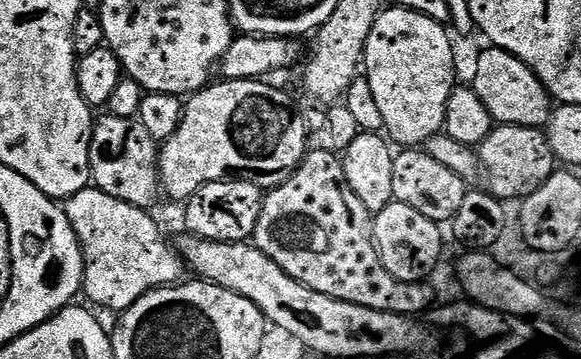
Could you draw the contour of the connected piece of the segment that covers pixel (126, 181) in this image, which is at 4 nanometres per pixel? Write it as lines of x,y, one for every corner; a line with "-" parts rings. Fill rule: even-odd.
104,114
92,125
90,138
90,177
95,187
101,188
110,198
130,202
145,210
151,209
156,199
161,199
160,150
158,142
142,126
139,118

